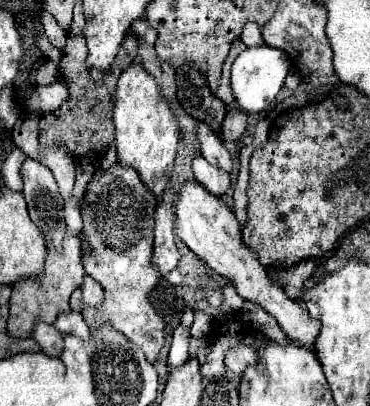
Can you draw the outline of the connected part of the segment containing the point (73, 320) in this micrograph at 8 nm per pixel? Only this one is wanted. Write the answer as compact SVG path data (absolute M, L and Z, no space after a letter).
M70 312L70 314L64 314L64 316L60 314L58 320L54 322L54 326L56 326L56 330L58 330L60 334L78 336L78 338L84 340L84 342L90 340L90 330L88 330L82 314L78 314L78 312Z

